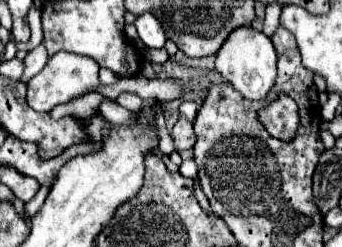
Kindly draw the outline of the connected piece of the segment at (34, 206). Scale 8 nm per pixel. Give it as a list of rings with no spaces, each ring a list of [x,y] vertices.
[[[42,184],[42,186],[40,186],[40,190],[38,190],[38,194],[36,194],[30,202],[26,202],[26,212],[28,212],[28,218],[32,218],[32,216],[40,210],[40,206],[42,206],[42,202],[44,202],[44,198],[46,198],[48,190],[50,190],[50,186],[48,186],[48,184]]]

